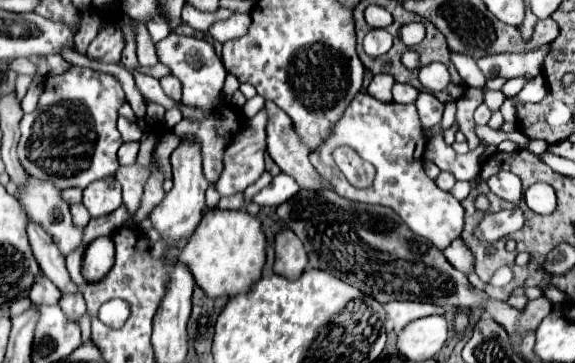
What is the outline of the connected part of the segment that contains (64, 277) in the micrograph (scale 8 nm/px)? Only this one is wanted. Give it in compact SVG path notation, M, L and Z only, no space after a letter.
M29 221L27 225L27 235L33 247L35 259L39 261L39 267L43 269L45 277L51 279L61 289L61 293L81 293L81 287L71 281L69 271L65 267L65 257L51 241L51 237L43 233L43 229L39 229L39 225L35 225L33 221Z

